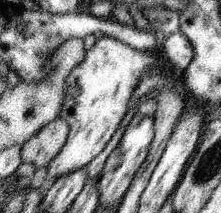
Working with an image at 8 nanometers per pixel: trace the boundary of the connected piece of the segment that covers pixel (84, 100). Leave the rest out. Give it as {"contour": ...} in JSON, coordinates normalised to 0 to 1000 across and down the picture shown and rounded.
{"contour":[[[484,160],[430,197],[380,286],[308,366],[290,512],[276,516],[271,554],[308,577],[321,624],[267,732],[195,808],[199,854],[217,873],[285,817],[380,793],[385,770],[403,770],[466,709],[484,667],[511,648],[520,610],[538,601],[557,545],[570,545],[566,526],[611,394],[710,291],[715,277],[683,244],[629,244],[615,221]]]}

